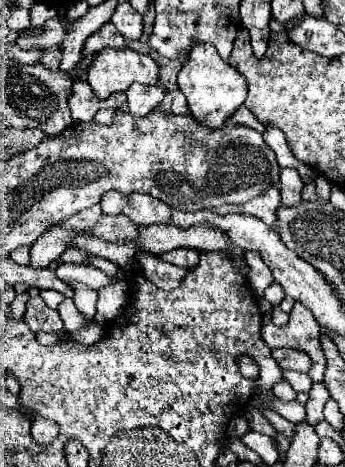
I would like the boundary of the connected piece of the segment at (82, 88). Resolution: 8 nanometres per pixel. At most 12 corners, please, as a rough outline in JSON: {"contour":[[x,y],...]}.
{"contour":[[74,81],[68,107],[74,123],[92,121],[100,109],[120,109],[124,93],[100,101],[90,85]]}

